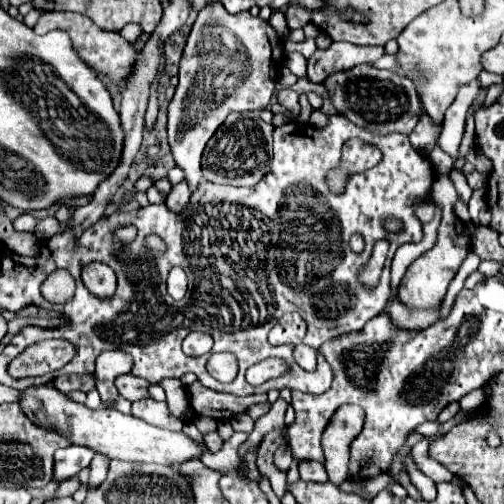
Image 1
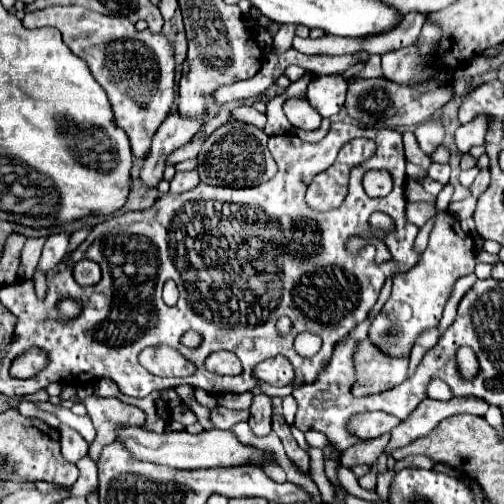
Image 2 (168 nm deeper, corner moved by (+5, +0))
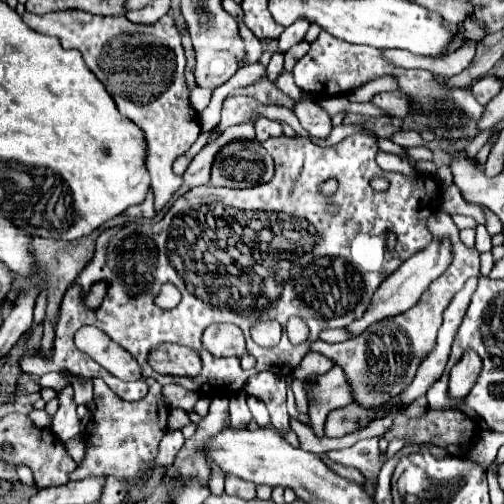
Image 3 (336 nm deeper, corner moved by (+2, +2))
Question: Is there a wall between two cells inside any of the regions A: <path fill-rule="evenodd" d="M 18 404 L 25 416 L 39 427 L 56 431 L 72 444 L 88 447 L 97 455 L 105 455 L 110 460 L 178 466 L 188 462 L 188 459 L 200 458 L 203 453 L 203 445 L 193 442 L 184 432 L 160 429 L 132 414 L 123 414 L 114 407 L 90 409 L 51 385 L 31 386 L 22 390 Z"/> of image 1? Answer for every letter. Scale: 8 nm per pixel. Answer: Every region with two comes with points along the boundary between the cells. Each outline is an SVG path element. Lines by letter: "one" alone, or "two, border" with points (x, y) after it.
A: one

